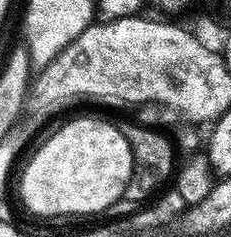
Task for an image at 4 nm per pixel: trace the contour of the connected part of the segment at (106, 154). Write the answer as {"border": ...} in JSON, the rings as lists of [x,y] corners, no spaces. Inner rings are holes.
{"border":[[[67,118],[58,133],[36,151],[36,155],[25,160],[26,168],[22,171],[22,199],[30,203],[34,211],[83,211],[94,215],[97,211],[106,211],[118,198],[126,195],[126,186],[130,184],[134,158],[132,149],[124,137],[117,122],[109,123],[106,119],[71,119]]]}

